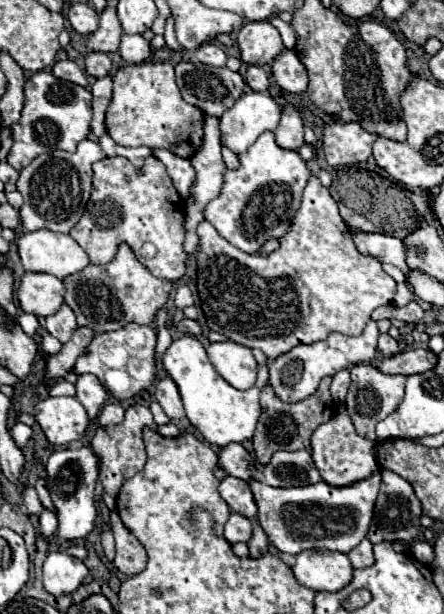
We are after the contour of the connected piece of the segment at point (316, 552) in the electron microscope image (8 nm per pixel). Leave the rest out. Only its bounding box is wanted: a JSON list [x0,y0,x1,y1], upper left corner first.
[292,549,354,593]

